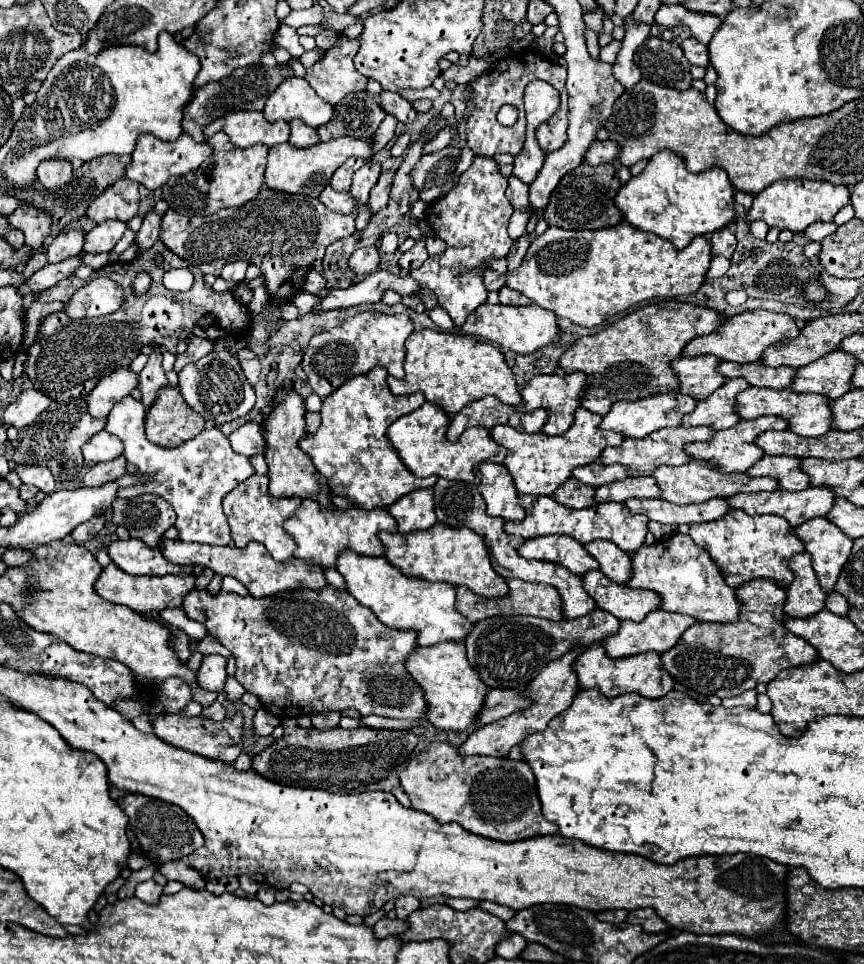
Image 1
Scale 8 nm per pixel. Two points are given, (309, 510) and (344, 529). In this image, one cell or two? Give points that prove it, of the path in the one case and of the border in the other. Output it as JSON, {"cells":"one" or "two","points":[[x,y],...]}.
{"cells":"one","points":[[334,539],[345,531]]}

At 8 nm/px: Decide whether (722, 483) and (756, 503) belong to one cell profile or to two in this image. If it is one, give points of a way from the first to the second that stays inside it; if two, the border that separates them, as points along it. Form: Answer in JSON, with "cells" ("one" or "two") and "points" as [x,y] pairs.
{"cells":"two","points":[[726,499],[730,498],[731,496],[738,495],[738,493],[751,495],[754,493],[764,491],[778,490],[779,488]]}

